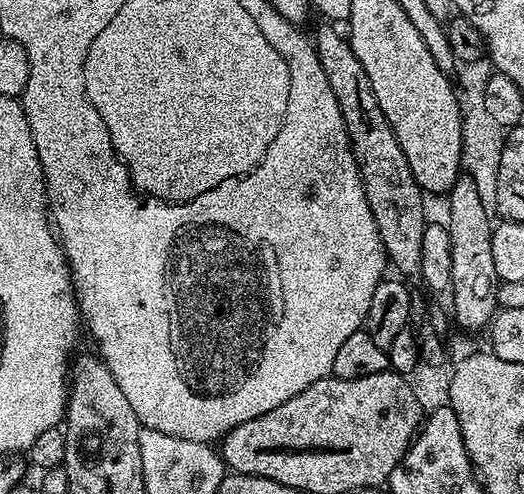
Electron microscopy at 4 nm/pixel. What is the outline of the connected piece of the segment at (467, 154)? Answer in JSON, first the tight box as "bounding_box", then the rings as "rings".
{"bounding_box":[455,58,507,212],"rings":[[[487,58],[479,61],[460,62],[455,71],[455,88],[458,92],[461,114],[462,163],[468,177],[476,184],[476,191],[482,197],[484,206],[490,212],[494,211],[497,205],[495,188],[498,162],[507,133],[503,126],[495,123],[495,120],[488,115],[487,108],[484,106],[484,89],[492,73],[492,62]]]}

